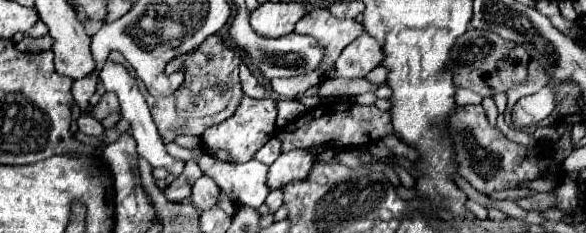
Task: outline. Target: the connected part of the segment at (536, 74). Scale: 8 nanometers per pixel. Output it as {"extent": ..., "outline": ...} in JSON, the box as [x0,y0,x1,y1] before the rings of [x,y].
{"extent":[507,60,549,114],"outline":[[[535,60],[529,62],[529,68],[527,68],[527,70],[529,70],[527,80],[525,80],[523,84],[517,84],[515,88],[511,88],[511,90],[507,92],[507,114],[511,114],[511,108],[513,108],[513,104],[515,104],[519,98],[529,96],[529,94],[535,94],[535,92],[539,92],[543,86],[547,86],[547,80],[549,80],[549,78],[545,78],[547,72],[543,72],[543,68],[539,68],[539,64]]]}

